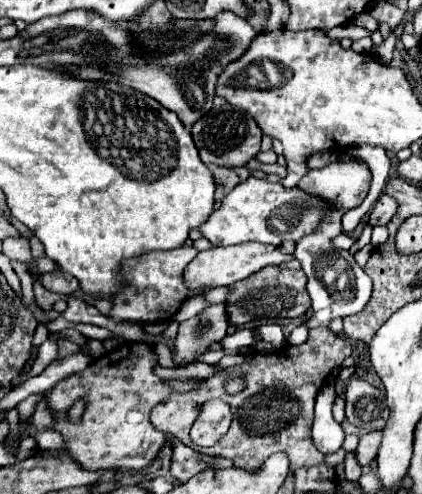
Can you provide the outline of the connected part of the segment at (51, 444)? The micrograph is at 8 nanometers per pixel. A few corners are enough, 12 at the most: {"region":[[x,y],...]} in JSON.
{"region":[[31,432],[41,450],[61,450],[67,444],[59,432]]}

